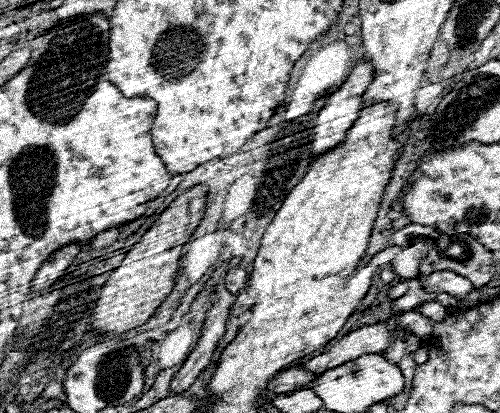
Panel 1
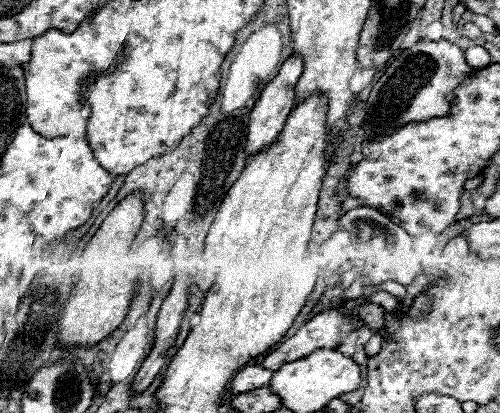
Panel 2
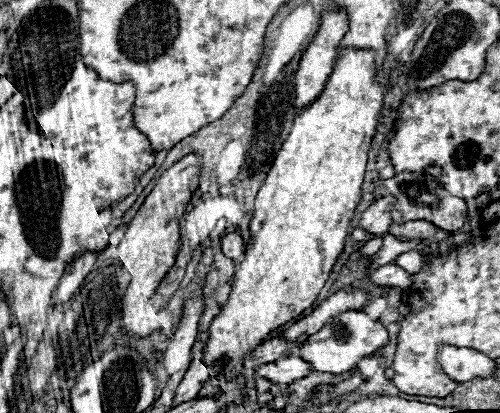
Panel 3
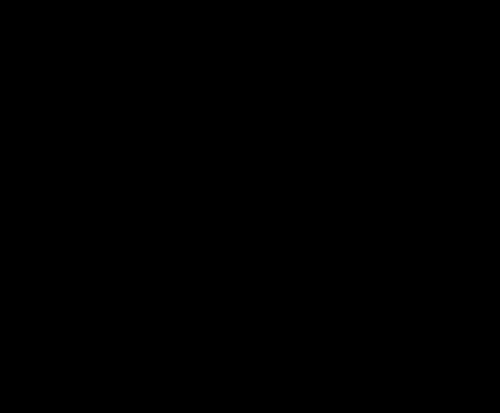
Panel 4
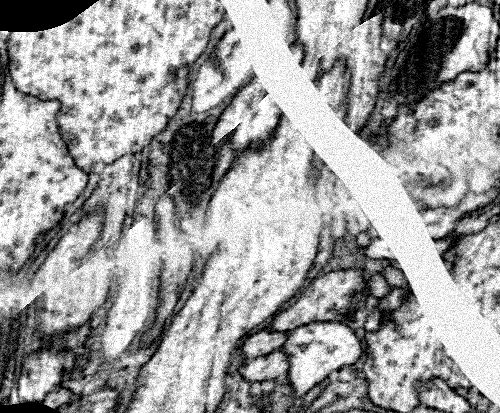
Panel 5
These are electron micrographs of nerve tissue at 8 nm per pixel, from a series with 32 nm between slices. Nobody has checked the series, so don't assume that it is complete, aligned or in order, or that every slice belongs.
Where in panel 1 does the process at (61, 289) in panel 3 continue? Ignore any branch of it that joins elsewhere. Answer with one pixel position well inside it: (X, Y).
(52, 271)

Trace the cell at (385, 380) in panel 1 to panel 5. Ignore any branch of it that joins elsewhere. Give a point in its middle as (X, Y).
(313, 351)

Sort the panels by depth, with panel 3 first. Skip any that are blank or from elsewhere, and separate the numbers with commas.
3, 1, 2, 5

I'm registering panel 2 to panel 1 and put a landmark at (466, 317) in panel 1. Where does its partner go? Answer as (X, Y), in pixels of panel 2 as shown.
(413, 302)

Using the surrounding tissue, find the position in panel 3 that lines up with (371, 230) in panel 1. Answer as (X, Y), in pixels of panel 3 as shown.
(363, 183)

